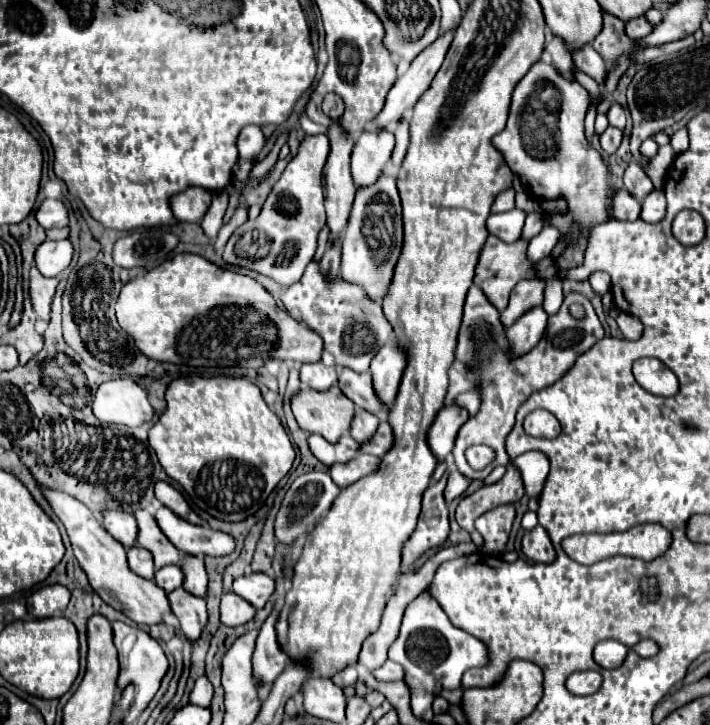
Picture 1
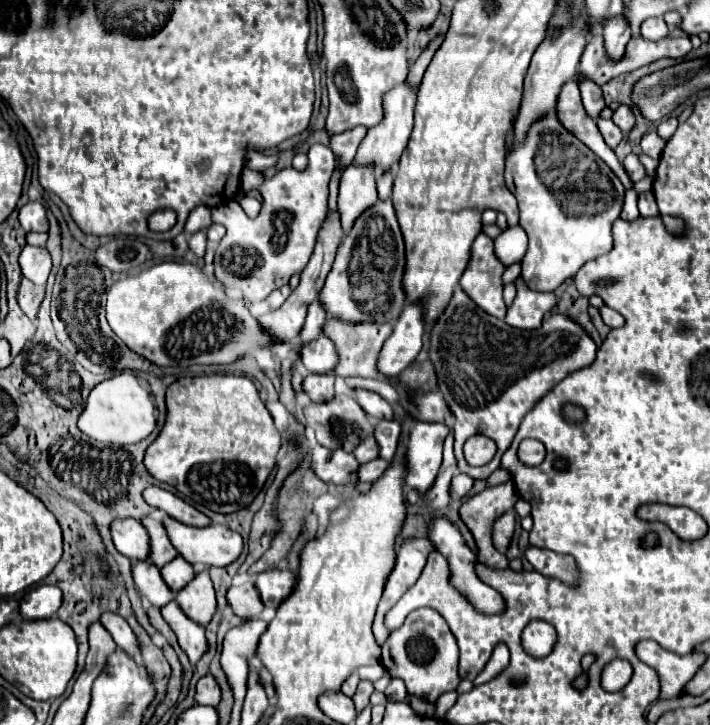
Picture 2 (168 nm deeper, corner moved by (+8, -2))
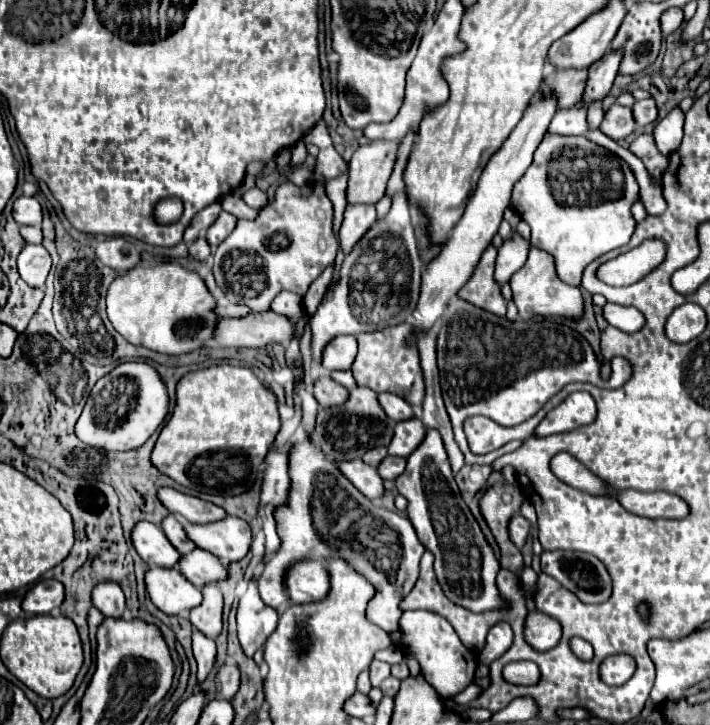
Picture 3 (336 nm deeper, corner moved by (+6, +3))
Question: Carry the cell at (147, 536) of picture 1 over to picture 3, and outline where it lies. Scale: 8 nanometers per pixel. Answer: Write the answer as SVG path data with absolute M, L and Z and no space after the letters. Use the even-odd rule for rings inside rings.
M170 514L170 516L162 522L162 530L164 530L164 534L168 536L168 540L172 542L172 546L174 546L180 554L188 554L188 552L192 552L192 550L196 548L196 544L186 536L182 522L180 522L174 514Z

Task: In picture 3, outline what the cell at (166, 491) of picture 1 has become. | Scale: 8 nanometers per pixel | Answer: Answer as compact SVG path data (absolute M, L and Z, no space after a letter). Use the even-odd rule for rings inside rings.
M174 488L158 490L158 498L172 514L180 514L184 520L188 520L192 524L210 524L210 522L218 522L218 520L226 518L224 508L220 508L212 502L200 500L196 496L182 494Z

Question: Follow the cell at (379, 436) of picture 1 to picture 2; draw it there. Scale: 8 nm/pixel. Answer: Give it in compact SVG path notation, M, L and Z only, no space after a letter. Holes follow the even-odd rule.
M396 419L380 421L374 429L374 437L376 437L376 443L380 447L380 457L388 463L394 457L394 451L398 445L398 435L400 435L400 423Z

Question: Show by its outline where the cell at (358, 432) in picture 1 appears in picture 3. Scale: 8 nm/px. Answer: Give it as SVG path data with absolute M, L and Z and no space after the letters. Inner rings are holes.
M380 446L378 450L370 450L370 452L366 452L366 454L364 454L364 462L376 468L376 466L386 458L386 454L388 454L388 452L386 452L386 448L382 448L382 446Z

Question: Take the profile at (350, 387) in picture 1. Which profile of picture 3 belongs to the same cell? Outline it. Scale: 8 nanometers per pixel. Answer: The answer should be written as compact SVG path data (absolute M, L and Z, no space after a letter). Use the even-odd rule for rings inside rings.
M380 394L380 404L382 404L384 412L388 414L388 418L392 418L394 422L402 422L402 420L414 418L412 406L404 398L400 398L396 394Z

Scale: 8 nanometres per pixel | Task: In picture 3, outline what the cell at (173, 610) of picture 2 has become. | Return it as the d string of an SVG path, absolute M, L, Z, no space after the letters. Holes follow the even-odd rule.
M194 630L192 648L194 648L194 658L198 662L198 684L200 684L200 682L206 680L206 676L214 668L214 662L216 662L216 642L206 638L204 634L198 634L198 630Z

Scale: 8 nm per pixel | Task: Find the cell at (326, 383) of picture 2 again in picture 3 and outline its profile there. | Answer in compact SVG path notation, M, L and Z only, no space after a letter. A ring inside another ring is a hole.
M320 376L314 382L314 396L322 408L330 406L340 406L342 402L348 400L348 390L334 382L330 376Z

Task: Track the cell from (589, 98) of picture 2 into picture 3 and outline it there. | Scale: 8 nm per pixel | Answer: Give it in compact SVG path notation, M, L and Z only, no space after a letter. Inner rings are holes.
M590 106L588 108L588 118L586 118L586 122L588 122L588 128L598 128L600 126L600 122L602 122L602 118L604 118L604 112L602 112L602 106Z

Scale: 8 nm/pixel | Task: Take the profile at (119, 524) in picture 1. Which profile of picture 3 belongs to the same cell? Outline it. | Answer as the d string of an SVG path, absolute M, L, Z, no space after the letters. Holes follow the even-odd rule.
M138 522L138 526L132 530L132 542L142 560L150 566L174 568L182 558L178 550L170 546L164 530L150 522Z

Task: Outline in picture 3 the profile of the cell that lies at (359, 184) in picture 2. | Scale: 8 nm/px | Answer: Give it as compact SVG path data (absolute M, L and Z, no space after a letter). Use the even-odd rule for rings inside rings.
M348 206L340 228L342 252L350 254L350 250L360 242L360 238L366 234L366 230L370 230L374 222L376 222L374 206Z

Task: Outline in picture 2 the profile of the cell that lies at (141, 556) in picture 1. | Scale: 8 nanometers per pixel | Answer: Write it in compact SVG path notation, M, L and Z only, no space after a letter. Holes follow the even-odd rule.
M134 561L132 563L132 577L136 587L140 589L142 597L146 597L152 605L162 607L164 603L172 601L174 595L160 579L160 569L148 561Z

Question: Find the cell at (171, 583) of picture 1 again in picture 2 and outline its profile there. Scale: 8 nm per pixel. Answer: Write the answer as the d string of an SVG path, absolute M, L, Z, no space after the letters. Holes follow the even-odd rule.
M176 557L170 563L166 563L162 569L162 579L166 581L166 585L176 593L180 591L188 581L192 581L194 575L194 567L184 559L184 557Z

